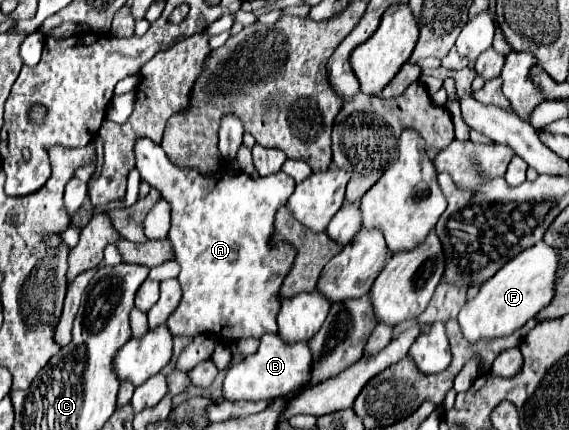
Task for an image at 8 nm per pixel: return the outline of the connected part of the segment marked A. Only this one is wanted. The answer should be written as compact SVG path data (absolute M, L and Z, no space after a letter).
M141 136L135 140L135 160L141 178L151 186L159 188L163 198L171 202L173 222L167 240L173 246L173 256L181 266L179 282L183 288L183 298L177 310L167 320L167 328L177 336L197 336L197 334L217 334L225 336L227 342L237 338L259 338L261 334L277 330L277 288L281 278L285 278L289 266L293 264L295 250L289 244L269 246L269 234L273 232L273 214L283 206L289 194L295 190L295 180L283 172L271 176L251 178L245 172L229 174L225 166L213 176L201 176L197 170L183 170L167 160L167 154L151 138Z

